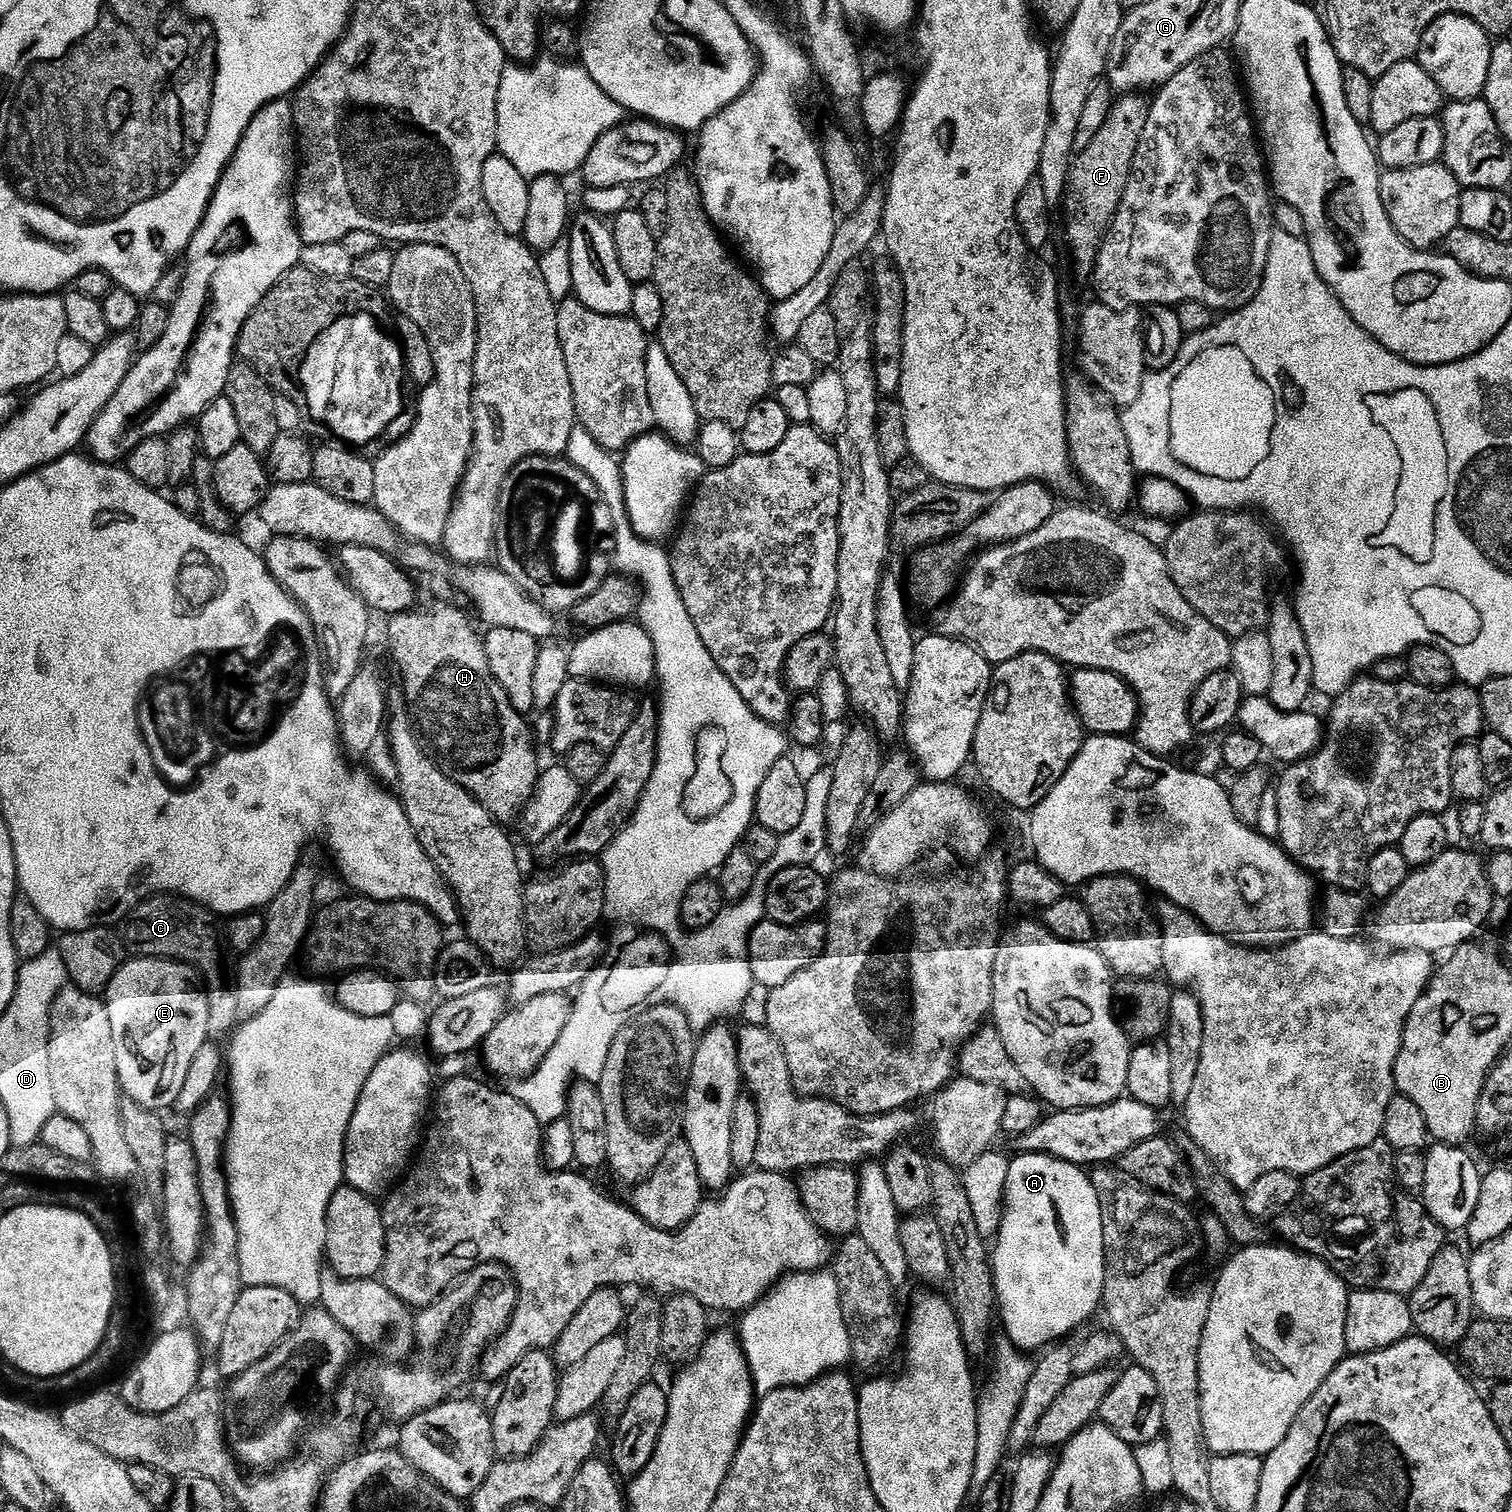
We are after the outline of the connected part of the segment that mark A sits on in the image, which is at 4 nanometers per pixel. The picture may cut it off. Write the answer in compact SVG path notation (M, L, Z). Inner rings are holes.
M1037 1152L1017 1155L1009 1166L1009 1180L1005 1186L1003 1220L998 1239L994 1244L994 1267L996 1269L996 1295L998 1308L1002 1313L1002 1324L1008 1327L1007 1337L1017 1348L1032 1354L1035 1348L1047 1349L1055 1345L1063 1336L1080 1328L1101 1307L1104 1298L1104 1278L1106 1275L1106 1249L1104 1246L1104 1204L1097 1185L1092 1183L1091 1175L1081 1165L1059 1160L1056 1156L1043 1156Z

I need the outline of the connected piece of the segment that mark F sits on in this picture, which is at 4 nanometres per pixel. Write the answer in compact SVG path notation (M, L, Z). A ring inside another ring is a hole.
M1126 94L1120 99L1117 99L1112 105L1110 114L1106 118L1106 122L1102 126L1102 130L1098 130L1098 134L1094 134L1094 142L1090 142L1090 146L1086 146L1082 151L1073 159L1071 170L1071 181L1067 187L1066 205L1068 204L1068 240L1072 243L1072 256L1076 259L1076 268L1082 275L1091 277L1096 267L1096 260L1100 256L1100 247L1104 244L1104 241L1108 238L1108 233L1112 230L1112 223L1116 221L1116 215L1120 209L1120 203L1122 198L1126 194L1128 189L1128 180L1132 177L1132 167L1136 161L1136 156L1140 153L1140 143L1144 137L1144 131L1148 125L1148 109L1150 107L1149 101L1140 94Z

